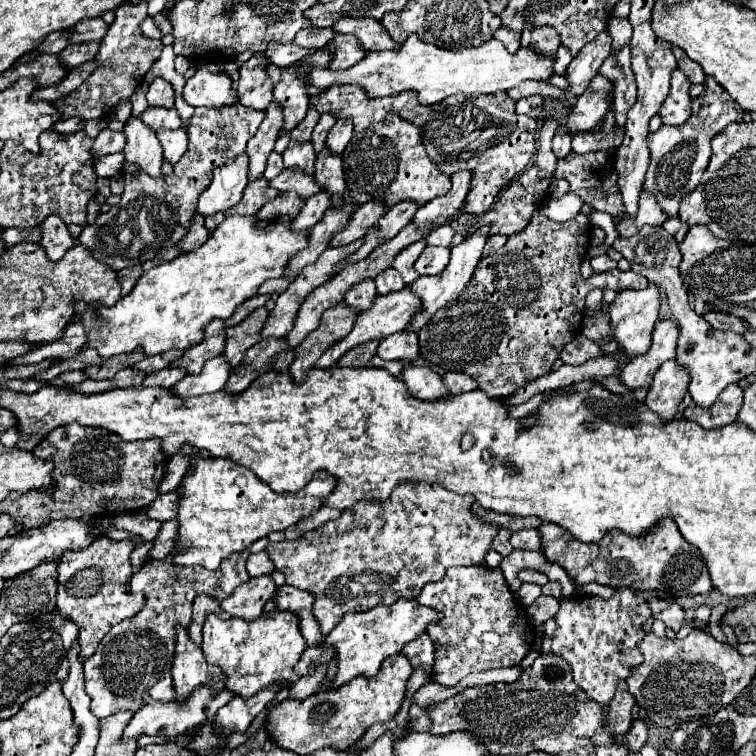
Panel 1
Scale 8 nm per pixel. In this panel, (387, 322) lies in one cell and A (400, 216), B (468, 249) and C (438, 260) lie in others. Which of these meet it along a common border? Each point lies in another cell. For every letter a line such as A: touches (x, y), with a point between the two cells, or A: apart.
A: apart
B: touches (420, 309)
C: apart

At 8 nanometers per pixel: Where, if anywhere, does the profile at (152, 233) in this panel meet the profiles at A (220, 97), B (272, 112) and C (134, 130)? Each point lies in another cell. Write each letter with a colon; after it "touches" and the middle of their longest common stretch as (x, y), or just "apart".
A: touches (216, 108)
B: touches (255, 132)
C: touches (142, 169)

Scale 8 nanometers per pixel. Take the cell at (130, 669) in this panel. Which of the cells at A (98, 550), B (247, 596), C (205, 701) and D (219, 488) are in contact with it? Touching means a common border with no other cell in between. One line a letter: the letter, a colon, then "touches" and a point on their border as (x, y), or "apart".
A: touches (123, 620)
B: touches (235, 588)
C: touches (156, 700)
D: touches (205, 567)

